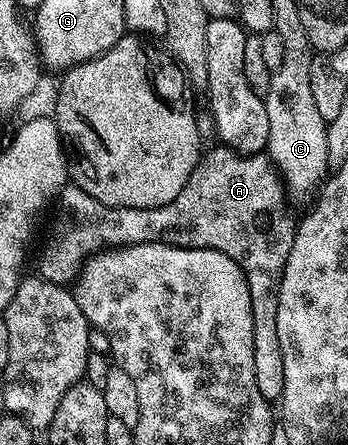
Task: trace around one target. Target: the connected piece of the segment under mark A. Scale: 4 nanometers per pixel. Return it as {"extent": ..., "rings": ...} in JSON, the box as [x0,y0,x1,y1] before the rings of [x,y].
{"extent":[36,17,296,403],"rings":[[[216,17],[208,23],[208,75],[204,92],[210,96],[208,109],[213,113],[218,128],[217,140],[223,141],[227,146],[215,144],[210,147],[215,149],[207,148],[198,158],[188,183],[184,183],[184,191],[180,191],[180,195],[176,195],[172,203],[164,203],[164,207],[108,207],[92,199],[92,195],[84,192],[79,185],[67,183],[56,198],[58,210],[54,213],[54,222],[50,225],[46,246],[38,257],[36,273],[46,281],[66,287],[82,276],[82,269],[88,259],[102,253],[107,247],[120,249],[125,245],[143,245],[149,241],[179,245],[185,249],[213,249],[228,255],[228,259],[236,259],[248,279],[248,291],[252,295],[256,387],[260,387],[260,395],[264,395],[267,401],[278,403],[281,402],[284,391],[284,355],[280,355],[280,335],[276,335],[278,283],[286,266],[288,251],[292,251],[296,217],[290,214],[290,205],[286,202],[288,189],[281,173],[263,152],[268,143],[268,111],[264,98],[256,95],[256,91],[248,87],[248,79],[244,79],[244,43],[247,36],[247,30],[243,29],[234,17]]]}

